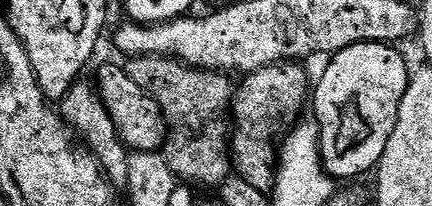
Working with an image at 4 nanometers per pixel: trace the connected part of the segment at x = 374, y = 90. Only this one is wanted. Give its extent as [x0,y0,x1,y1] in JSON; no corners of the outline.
[312,41,412,179]

